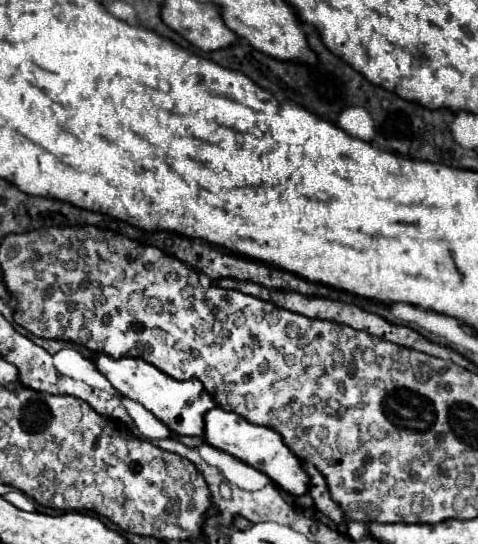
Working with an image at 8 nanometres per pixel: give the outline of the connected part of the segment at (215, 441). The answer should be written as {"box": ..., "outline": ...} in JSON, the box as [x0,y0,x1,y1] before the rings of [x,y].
{"box":[205,406,309,496],"outline":[[[217,406],[205,414],[205,442],[243,460],[245,464],[257,468],[259,472],[267,474],[281,490],[285,490],[289,494],[303,496],[307,492],[309,474],[305,472],[301,460],[295,458],[295,454],[291,454],[291,450],[287,450],[283,438],[279,438],[279,434],[275,434],[275,430],[271,430],[267,426],[255,426],[255,424],[247,422],[243,416],[239,416],[235,412],[227,412]]]}

